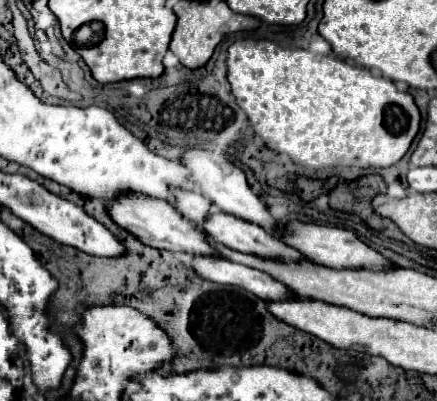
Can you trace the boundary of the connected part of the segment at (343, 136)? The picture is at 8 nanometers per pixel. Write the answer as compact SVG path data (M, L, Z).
M242 38L228 48L228 80L256 136L260 136L268 148L288 154L302 166L326 168L342 164L388 168L408 152L420 130L420 110L408 92L400 92L392 80L372 76L370 70L352 66L336 56L312 54L302 48L282 48L270 40Z

